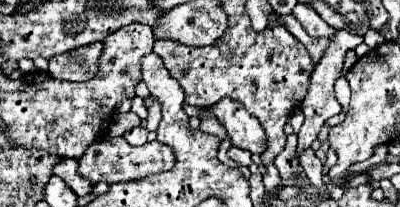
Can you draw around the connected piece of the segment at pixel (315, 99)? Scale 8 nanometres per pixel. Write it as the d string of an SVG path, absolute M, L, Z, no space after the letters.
M337 30L335 36L329 38L329 46L327 46L323 58L317 62L317 66L315 66L315 70L313 70L313 74L311 74L309 92L307 92L307 96L305 96L303 104L301 104L301 110L303 110L303 114L305 114L305 122L303 122L303 126L301 126L299 134L297 134L297 136L299 136L297 154L303 152L305 148L309 148L309 146L313 144L313 140L317 140L317 134L319 134L321 126L323 126L331 116L335 116L335 114L341 112L341 104L339 104L337 98L335 98L333 84L335 84L335 80L339 78L339 74L341 74L341 70L343 70L343 56L345 56L345 52L351 50L351 48L355 48L355 46L361 44L361 42L363 42L361 36L353 36L353 34L347 32L347 30Z

